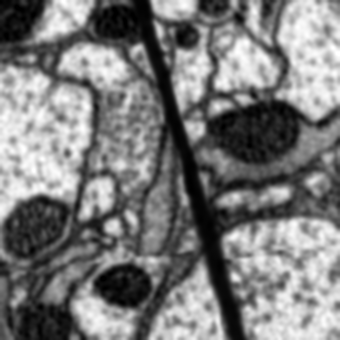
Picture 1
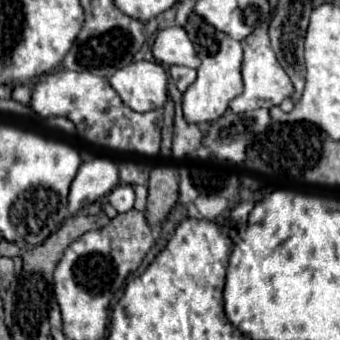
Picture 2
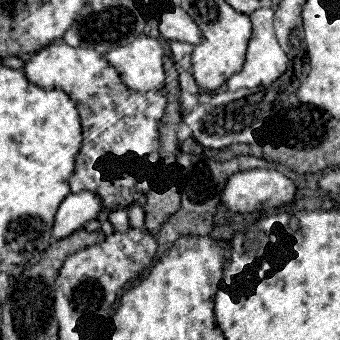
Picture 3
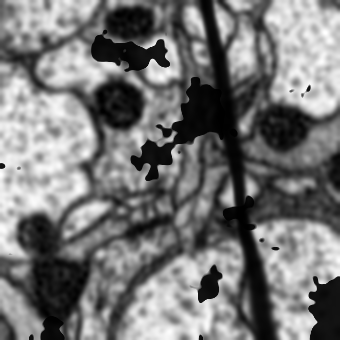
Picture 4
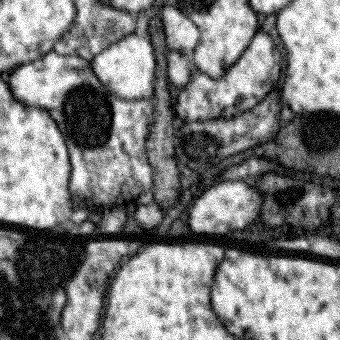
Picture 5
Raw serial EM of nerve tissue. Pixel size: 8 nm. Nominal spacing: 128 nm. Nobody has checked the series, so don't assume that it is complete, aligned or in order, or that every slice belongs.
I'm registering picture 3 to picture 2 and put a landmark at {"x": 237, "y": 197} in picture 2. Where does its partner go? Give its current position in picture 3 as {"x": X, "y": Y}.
{"x": 234, "y": 213}

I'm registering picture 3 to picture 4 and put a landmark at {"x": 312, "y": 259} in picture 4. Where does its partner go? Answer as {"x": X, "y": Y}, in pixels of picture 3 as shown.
{"x": 335, "y": 256}

